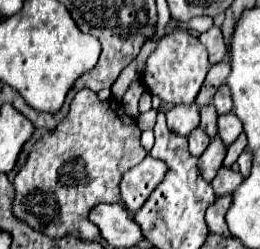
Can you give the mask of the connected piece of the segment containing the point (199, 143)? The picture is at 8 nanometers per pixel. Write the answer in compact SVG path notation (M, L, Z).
M195 129L193 133L189 133L189 151L193 157L201 157L201 153L209 147L211 139L201 131L201 129Z

